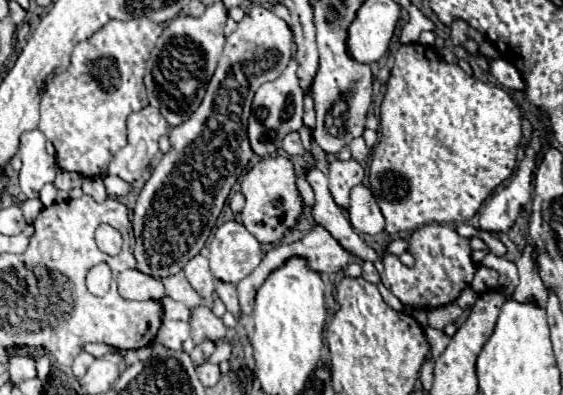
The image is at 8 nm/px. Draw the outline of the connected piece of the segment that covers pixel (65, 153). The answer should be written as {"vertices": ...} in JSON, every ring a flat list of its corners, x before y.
{"vertices":[[148,18,138,20,110,20,106,26,102,26,96,34,92,34,88,40,76,44,72,52,72,64,66,72,52,78,48,84,44,98,40,102,40,124,38,130,54,144,56,148,56,162,62,170,84,174,86,178,100,176,110,160,114,158,114,152,126,146,126,118,132,112,142,110,148,106,146,88,142,82,146,60,150,58,150,52,162,34,164,26,156,24]]}

